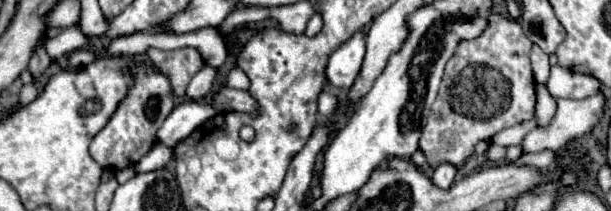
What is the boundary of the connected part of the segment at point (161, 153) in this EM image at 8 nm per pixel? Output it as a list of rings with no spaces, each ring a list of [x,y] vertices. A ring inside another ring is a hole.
[[[159,142],[159,144],[153,146],[153,150],[151,150],[149,154],[145,154],[145,156],[139,160],[139,164],[137,164],[137,172],[143,174],[143,172],[161,170],[161,168],[165,168],[165,166],[169,164],[171,156],[173,156],[173,150],[171,150],[169,146],[163,146],[163,144]]]

